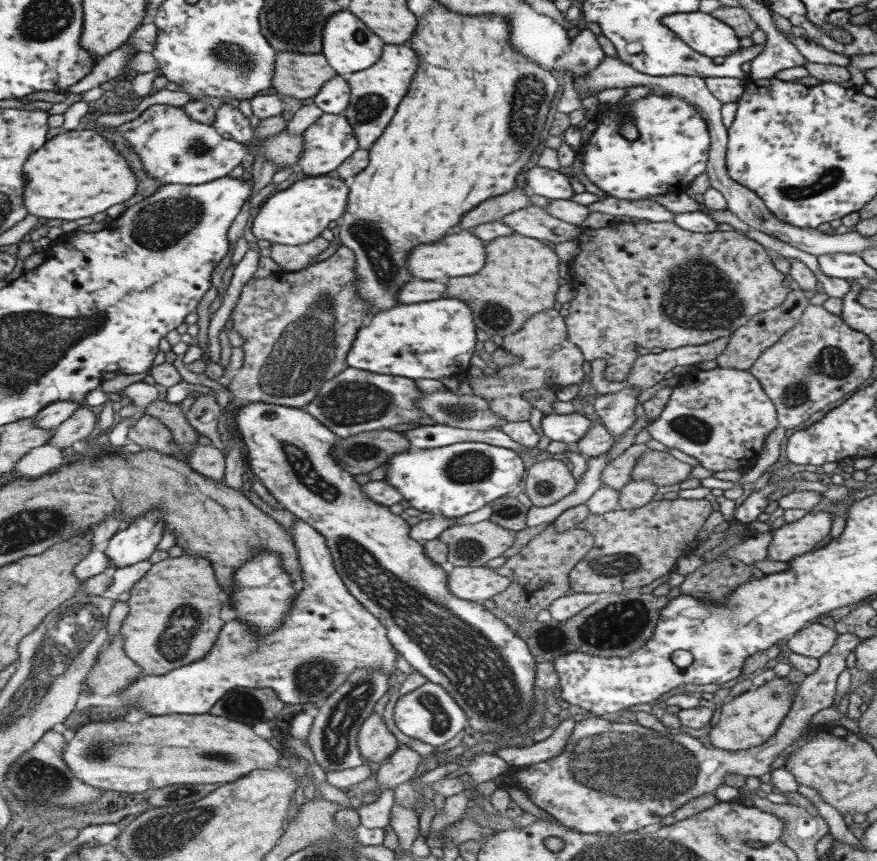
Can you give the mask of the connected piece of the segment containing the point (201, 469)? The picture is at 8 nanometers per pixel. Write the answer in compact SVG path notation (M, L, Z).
M195 445L186 456L188 464L195 472L222 483L224 455L218 445Z

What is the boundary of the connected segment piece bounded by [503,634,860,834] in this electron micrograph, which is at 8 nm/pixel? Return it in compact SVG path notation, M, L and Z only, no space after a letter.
M853 634L838 635L834 645L818 658L815 672L805 675L798 686L792 704L787 714L782 718L777 730L763 744L729 752L718 748L709 748L698 739L678 731L667 731L661 728L649 730L637 722L605 722L598 717L589 717L574 722L573 730L567 737L562 751L554 757L537 762L531 766L515 767L514 774L503 773L508 779L507 785L515 786L522 791L537 808L545 810L560 824L583 834L599 831L613 834L633 834L647 824L659 822L662 816L671 814L686 802L699 798L702 794L714 794L715 789L723 784L726 774L737 774L743 777L760 777L769 772L769 764L775 760L775 755L793 744L804 728L813 727L810 718L821 709L831 706L835 696L835 680L845 669L845 656L857 645L860 639Z

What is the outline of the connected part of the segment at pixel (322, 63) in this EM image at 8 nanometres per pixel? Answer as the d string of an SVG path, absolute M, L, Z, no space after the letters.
M279 52L273 63L271 92L296 99L311 98L335 74L321 54Z

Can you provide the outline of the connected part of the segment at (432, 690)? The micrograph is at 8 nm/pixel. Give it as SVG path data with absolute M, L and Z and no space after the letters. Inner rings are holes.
M427 680L421 686L411 689L411 692L396 698L393 722L399 732L433 747L445 744L468 724L465 713L449 693L439 684Z

